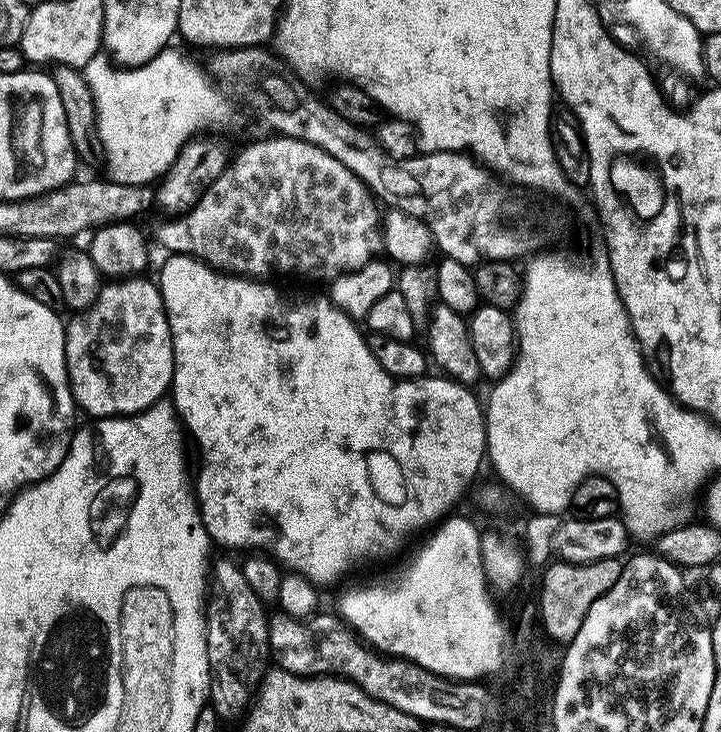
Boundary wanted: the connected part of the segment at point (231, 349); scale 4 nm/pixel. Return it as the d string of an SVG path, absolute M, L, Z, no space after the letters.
M172 254L167 259L160 268L158 283L162 302L166 306L166 318L170 322L174 350L170 399L181 425L200 451L200 473L194 476L194 495L196 507L208 531L208 539L213 545L252 548L248 550L271 554L282 562L285 569L298 572L313 584L323 586L346 575L359 560L394 551L407 536L431 529L455 509L452 507L479 474L480 463L483 465L486 460L488 439L484 429L485 409L481 401L480 404L476 401L469 385L440 374L425 374L419 380L396 380L386 374L386 370L378 366L378 358L370 354L365 333L356 329L359 328L357 321L333 304L327 295L291 300L274 285L268 284L272 282L247 274L223 272L194 256Z

